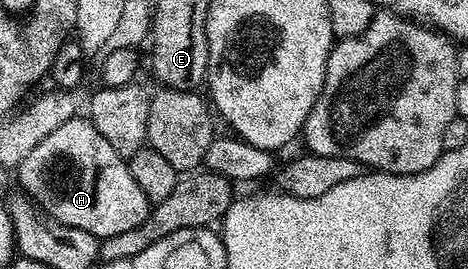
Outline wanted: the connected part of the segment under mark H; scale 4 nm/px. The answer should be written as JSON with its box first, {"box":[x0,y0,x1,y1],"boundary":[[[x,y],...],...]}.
{"box":[16,116,151,239],"boundary":[[[78,116],[59,124],[51,136],[43,136],[16,167],[24,195],[49,217],[71,228],[91,232],[97,239],[139,228],[147,220],[151,203],[135,184],[129,164],[94,128],[88,117]]]}

